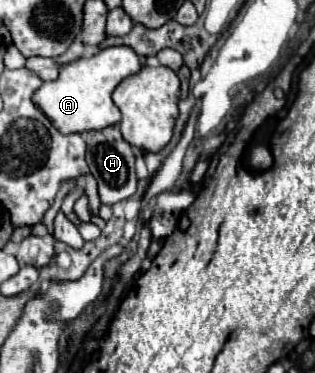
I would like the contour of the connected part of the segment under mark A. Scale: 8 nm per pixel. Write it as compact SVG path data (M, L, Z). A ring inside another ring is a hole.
M110 46L100 50L90 58L80 58L64 64L58 80L44 82L34 94L34 104L52 120L54 128L62 134L102 130L106 126L116 126L120 122L120 110L112 102L112 92L116 86L142 70L140 56L130 46Z

